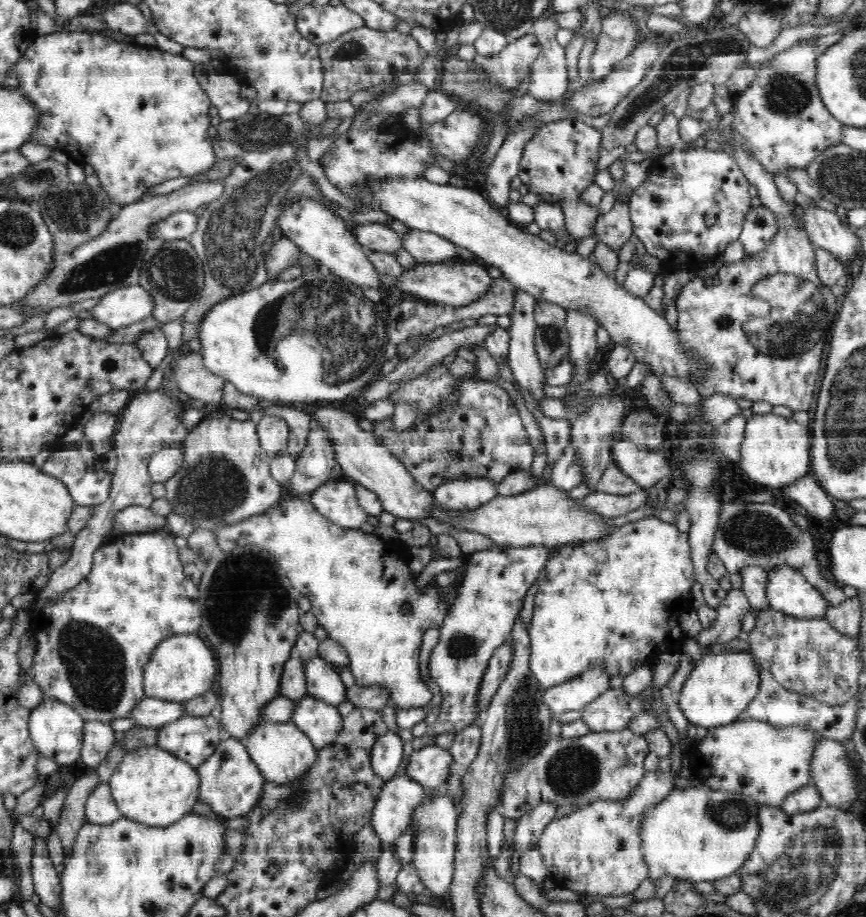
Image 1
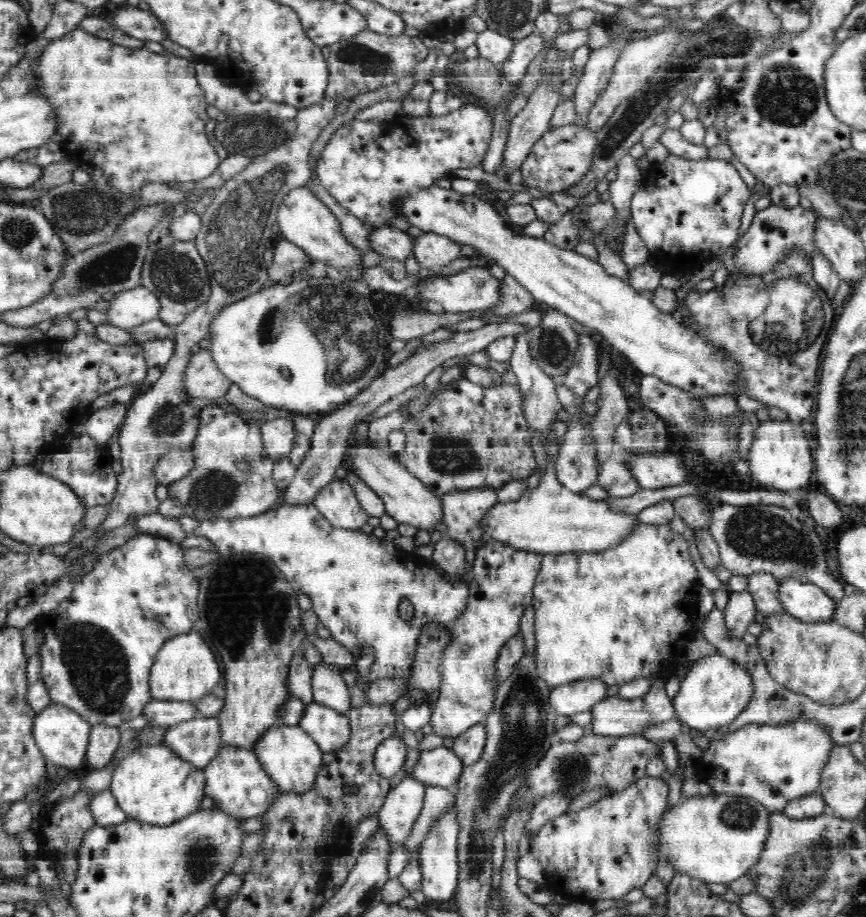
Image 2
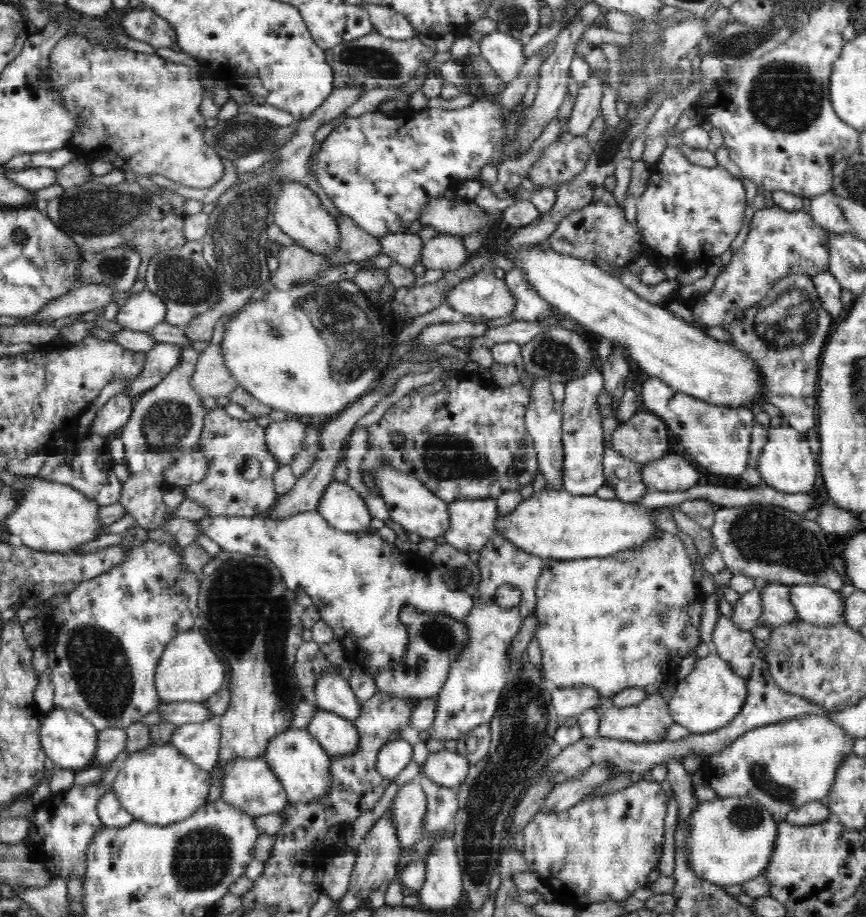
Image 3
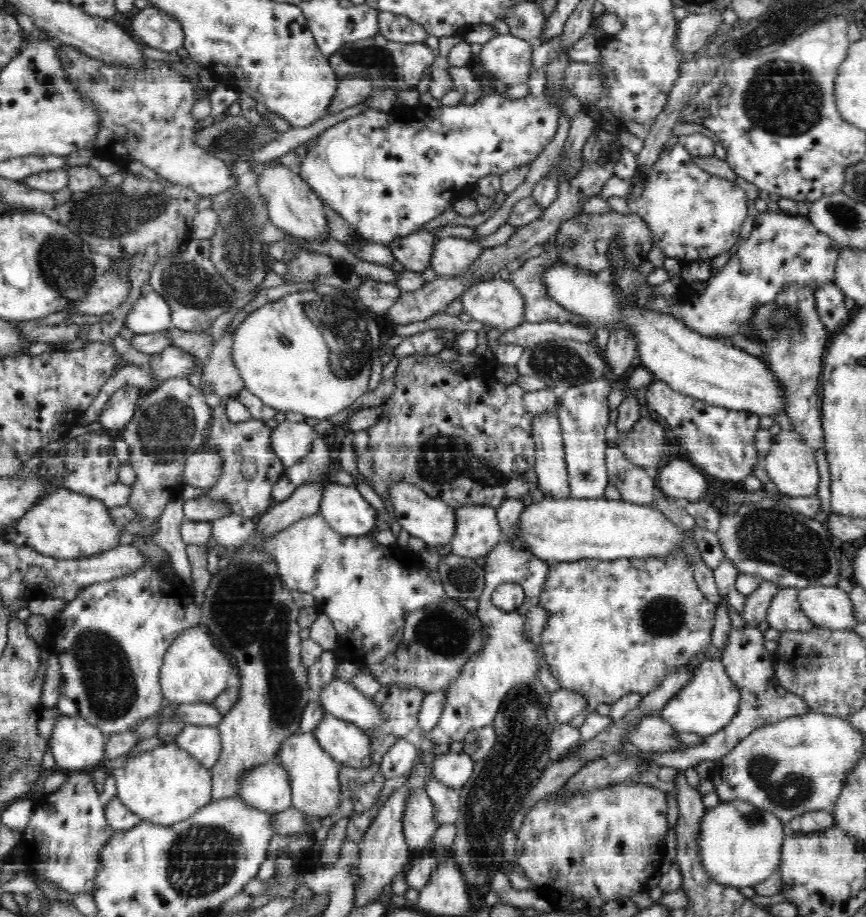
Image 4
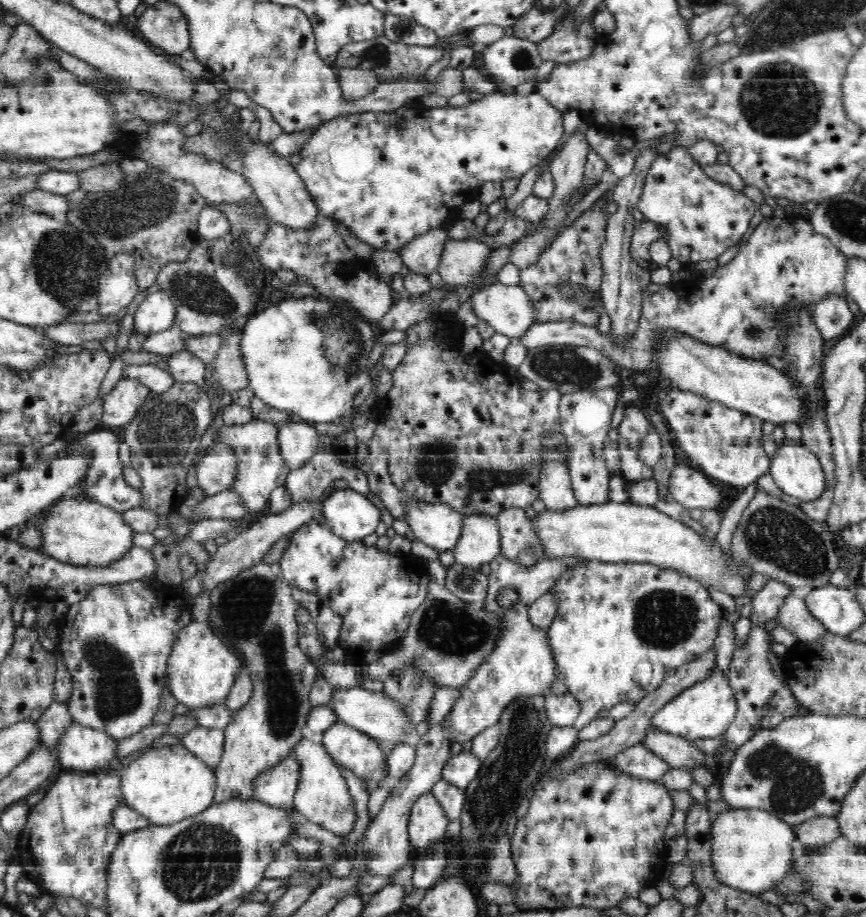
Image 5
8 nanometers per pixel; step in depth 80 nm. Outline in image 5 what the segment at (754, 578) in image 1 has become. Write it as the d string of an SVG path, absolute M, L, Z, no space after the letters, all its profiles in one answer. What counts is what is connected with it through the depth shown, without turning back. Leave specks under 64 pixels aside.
M793 591L775 616L777 626L786 628L798 639L813 643L828 631L825 626L806 607L803 593Z

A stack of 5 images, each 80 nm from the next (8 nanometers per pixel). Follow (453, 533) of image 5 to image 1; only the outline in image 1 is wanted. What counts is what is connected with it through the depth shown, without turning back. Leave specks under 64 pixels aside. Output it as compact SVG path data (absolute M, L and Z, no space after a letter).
M340 405L314 407L310 409L309 415L312 429L319 426L327 432L336 463L342 469L344 479L374 490L385 511L396 518L414 520L433 514L433 493L418 484L406 466L402 465L386 446L378 443L370 431L364 431L358 425L358 417L350 415L350 411Z

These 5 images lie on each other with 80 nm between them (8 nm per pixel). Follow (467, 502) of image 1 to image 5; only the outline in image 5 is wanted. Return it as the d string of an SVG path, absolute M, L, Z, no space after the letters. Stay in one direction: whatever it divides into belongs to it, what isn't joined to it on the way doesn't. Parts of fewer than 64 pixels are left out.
M490 515L465 516L464 530L453 548L455 560L464 567L480 569L500 553L501 540L496 518Z

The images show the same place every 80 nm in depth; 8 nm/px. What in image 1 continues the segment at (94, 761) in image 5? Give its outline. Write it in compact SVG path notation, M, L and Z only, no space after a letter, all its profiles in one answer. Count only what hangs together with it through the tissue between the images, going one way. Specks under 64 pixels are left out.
M45 697L30 711L29 734L40 754L50 758L60 766L75 766L82 748L82 733L85 719L68 703Z

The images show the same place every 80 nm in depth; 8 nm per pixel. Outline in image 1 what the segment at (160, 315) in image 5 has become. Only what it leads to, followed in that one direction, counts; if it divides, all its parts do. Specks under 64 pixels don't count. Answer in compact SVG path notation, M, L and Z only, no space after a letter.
M138 285L115 288L101 296L91 308L94 319L110 329L124 328L152 316L154 299Z

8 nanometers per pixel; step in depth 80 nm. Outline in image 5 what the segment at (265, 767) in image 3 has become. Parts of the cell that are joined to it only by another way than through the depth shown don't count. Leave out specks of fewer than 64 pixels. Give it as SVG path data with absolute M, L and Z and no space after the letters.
M286 758L256 780L257 795L254 796L254 801L287 808L293 804L298 783L299 764L294 758Z

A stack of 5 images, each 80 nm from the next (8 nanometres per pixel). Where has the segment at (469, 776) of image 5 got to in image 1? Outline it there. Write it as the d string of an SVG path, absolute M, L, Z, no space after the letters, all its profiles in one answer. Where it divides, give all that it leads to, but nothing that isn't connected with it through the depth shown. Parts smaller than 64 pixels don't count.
M430 743L411 753L405 775L417 780L426 790L442 789L452 765L449 749Z

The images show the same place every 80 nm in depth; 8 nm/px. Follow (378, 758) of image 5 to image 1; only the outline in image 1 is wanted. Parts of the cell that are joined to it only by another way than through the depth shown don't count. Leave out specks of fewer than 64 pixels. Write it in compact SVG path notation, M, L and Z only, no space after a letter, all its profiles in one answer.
M304 695L295 700L291 721L310 737L320 750L330 746L341 732L343 718L336 706Z

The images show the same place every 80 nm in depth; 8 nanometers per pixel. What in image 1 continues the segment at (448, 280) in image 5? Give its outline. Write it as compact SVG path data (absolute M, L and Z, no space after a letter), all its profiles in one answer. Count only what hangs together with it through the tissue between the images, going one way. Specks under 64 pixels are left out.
M410 229L405 234L399 234L403 248L405 248L418 263L442 264L458 260L459 247L452 241L434 232Z

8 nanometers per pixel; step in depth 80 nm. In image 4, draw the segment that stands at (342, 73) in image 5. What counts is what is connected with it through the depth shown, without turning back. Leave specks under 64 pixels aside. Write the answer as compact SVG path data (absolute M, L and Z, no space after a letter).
M355 74L351 77L344 77L339 81L336 96L332 100L333 114L342 112L351 105L358 104L376 90L372 85L372 80L365 76Z

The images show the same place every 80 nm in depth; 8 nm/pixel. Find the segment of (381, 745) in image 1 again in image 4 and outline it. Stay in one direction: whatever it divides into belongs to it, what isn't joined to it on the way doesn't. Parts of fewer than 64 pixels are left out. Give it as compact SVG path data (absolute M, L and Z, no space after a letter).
M399 738L382 757L380 772L387 778L402 776L412 771L418 750L414 744Z

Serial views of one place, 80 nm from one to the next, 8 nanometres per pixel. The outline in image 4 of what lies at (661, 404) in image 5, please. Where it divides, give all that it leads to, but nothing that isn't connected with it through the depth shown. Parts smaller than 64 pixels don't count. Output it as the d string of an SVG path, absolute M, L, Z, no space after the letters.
M654 379L647 387L646 402L666 427L672 439L686 452L685 459L706 475L720 480L740 482L752 474L760 458L756 456L754 434L760 429L759 416L748 411L712 406L692 396L670 389L668 384Z

